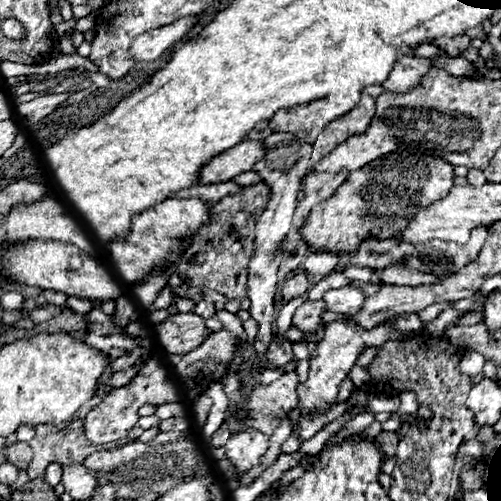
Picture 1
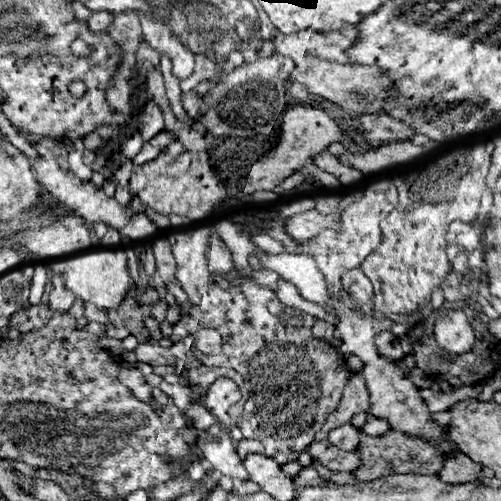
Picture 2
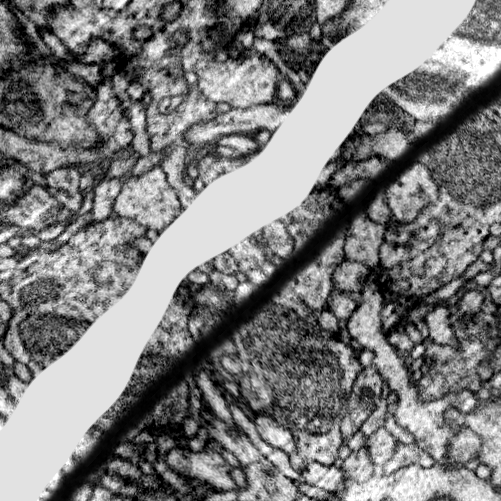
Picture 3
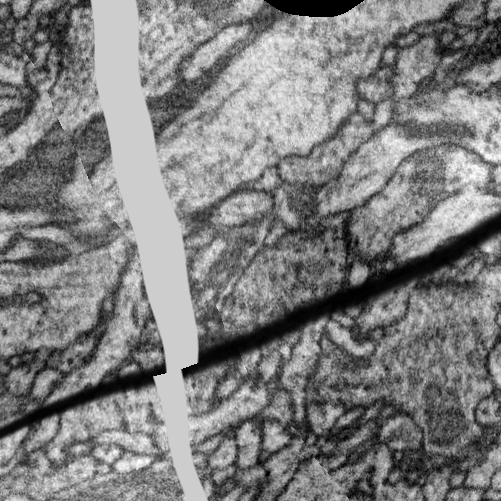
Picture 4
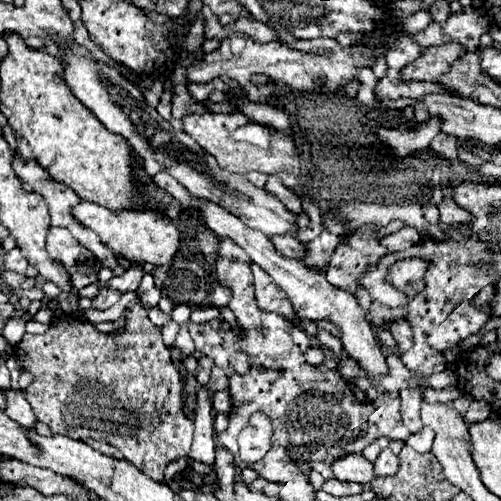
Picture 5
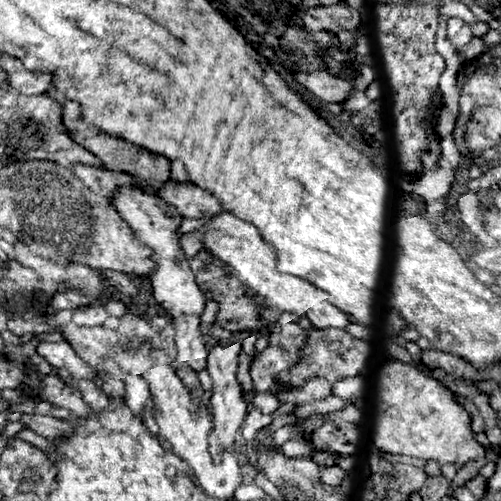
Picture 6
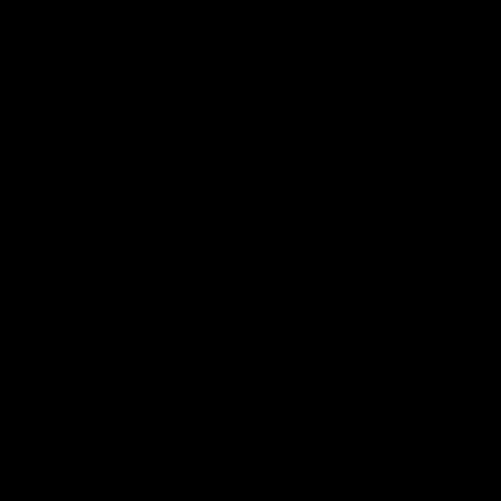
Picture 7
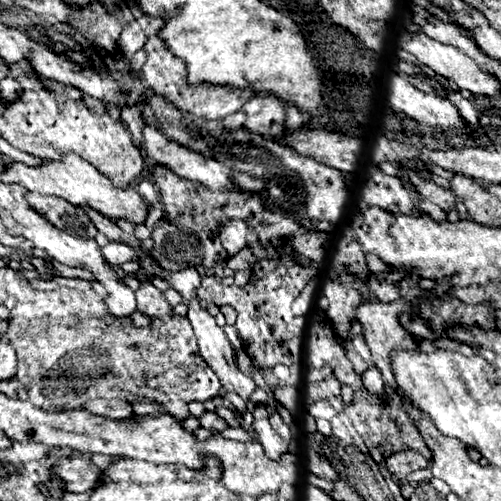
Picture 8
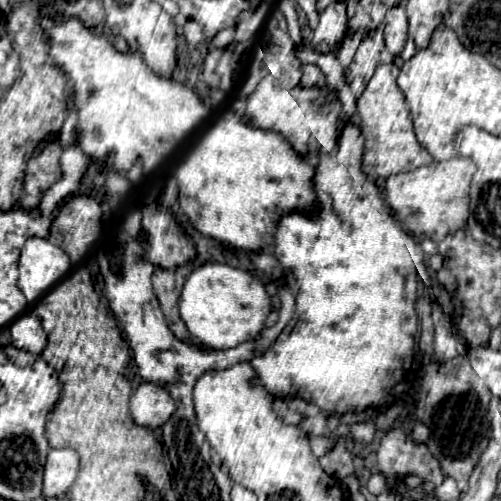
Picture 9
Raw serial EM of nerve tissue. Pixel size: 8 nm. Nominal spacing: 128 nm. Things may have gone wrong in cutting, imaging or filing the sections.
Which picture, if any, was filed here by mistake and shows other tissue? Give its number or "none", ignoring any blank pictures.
9

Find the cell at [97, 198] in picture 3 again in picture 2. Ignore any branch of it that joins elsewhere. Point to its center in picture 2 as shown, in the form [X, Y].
[61, 300]

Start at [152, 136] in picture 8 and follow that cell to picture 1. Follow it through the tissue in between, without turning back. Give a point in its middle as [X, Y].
[464, 120]

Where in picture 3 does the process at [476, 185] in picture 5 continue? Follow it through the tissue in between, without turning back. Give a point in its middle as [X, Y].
[477, 159]

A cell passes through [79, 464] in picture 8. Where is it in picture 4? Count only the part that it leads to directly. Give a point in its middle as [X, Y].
[464, 500]

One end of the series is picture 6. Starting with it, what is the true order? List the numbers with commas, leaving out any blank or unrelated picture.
6, 1, 4, 8, 5, 2, 3

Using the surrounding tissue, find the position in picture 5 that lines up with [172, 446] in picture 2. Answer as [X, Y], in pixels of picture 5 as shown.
[179, 481]

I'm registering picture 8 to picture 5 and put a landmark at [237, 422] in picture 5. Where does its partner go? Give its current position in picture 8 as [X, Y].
[251, 355]

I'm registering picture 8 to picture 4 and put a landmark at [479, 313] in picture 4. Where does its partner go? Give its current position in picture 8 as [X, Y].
[24, 310]

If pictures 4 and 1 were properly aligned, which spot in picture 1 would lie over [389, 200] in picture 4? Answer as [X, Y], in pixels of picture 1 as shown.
[369, 189]

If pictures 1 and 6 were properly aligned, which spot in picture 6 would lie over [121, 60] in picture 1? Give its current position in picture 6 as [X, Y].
[334, 96]

